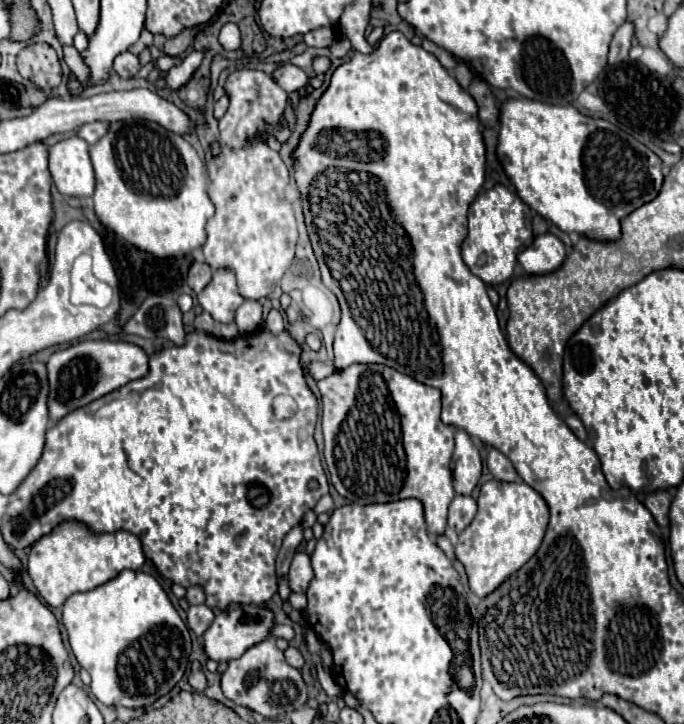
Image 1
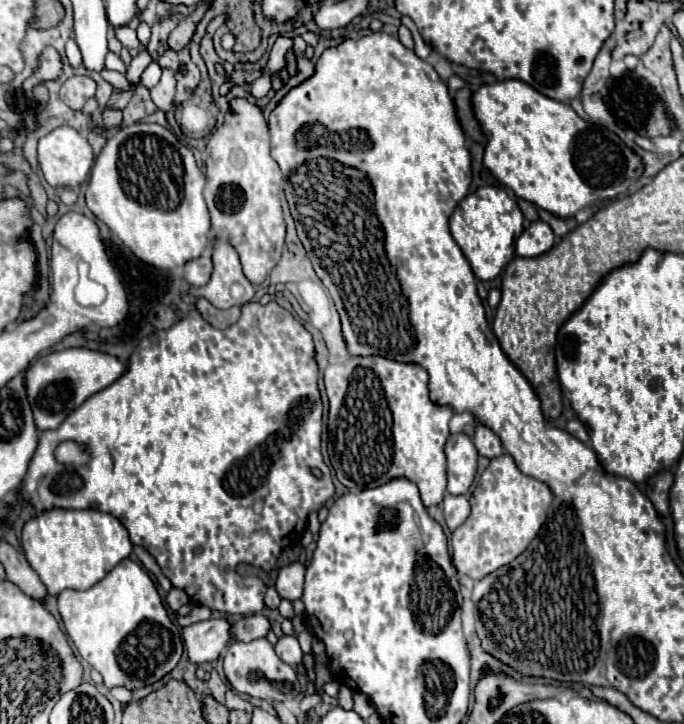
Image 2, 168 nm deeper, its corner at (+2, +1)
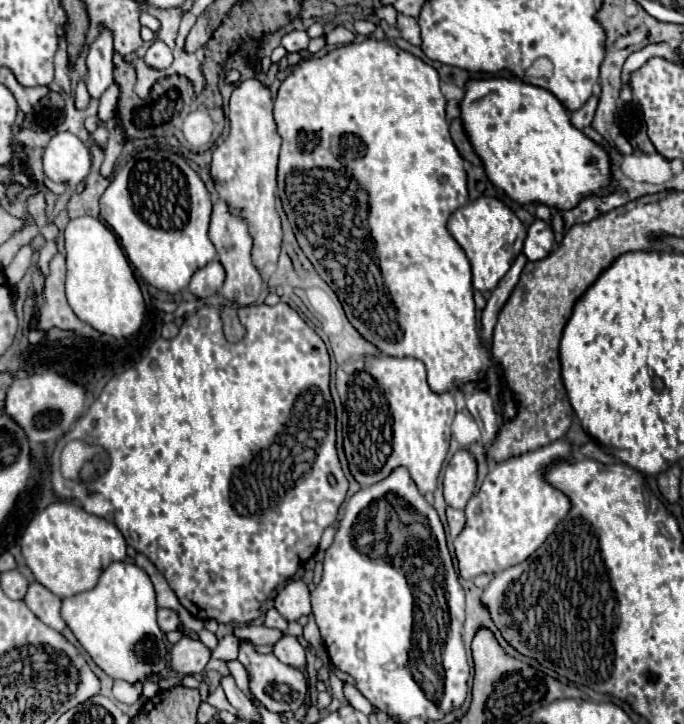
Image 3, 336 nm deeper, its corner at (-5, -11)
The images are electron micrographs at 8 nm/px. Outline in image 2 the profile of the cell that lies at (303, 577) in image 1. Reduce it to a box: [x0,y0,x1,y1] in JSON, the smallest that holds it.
[276,562,304,600]

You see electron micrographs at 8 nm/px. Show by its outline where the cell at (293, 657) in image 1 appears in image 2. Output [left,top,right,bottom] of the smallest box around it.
[276,636,302,666]

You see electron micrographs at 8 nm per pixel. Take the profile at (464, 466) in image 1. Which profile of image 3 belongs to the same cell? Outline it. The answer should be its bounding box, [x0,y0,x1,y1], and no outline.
[443,450,477,508]

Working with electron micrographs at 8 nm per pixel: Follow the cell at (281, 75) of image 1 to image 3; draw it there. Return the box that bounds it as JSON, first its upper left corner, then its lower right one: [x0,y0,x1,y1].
[281,30,309,54]

